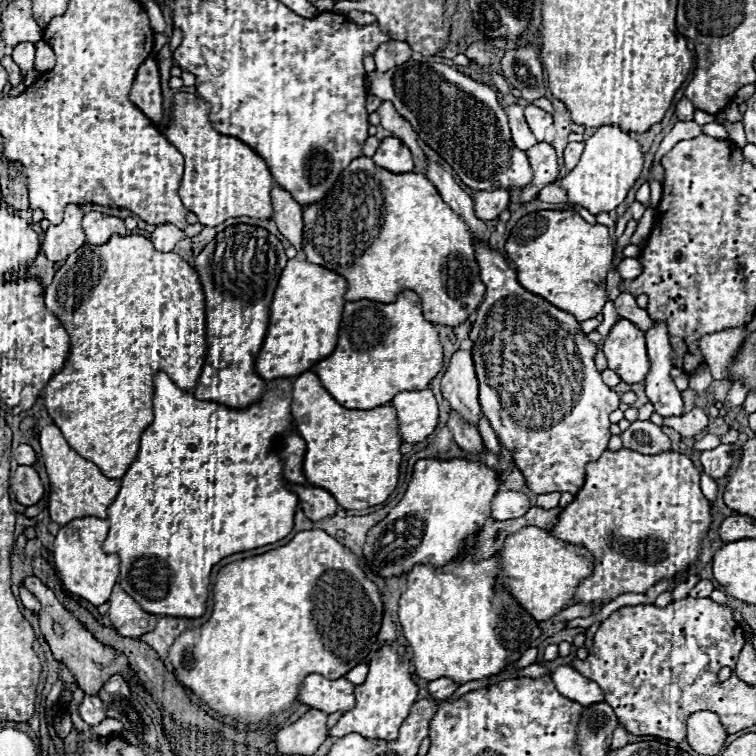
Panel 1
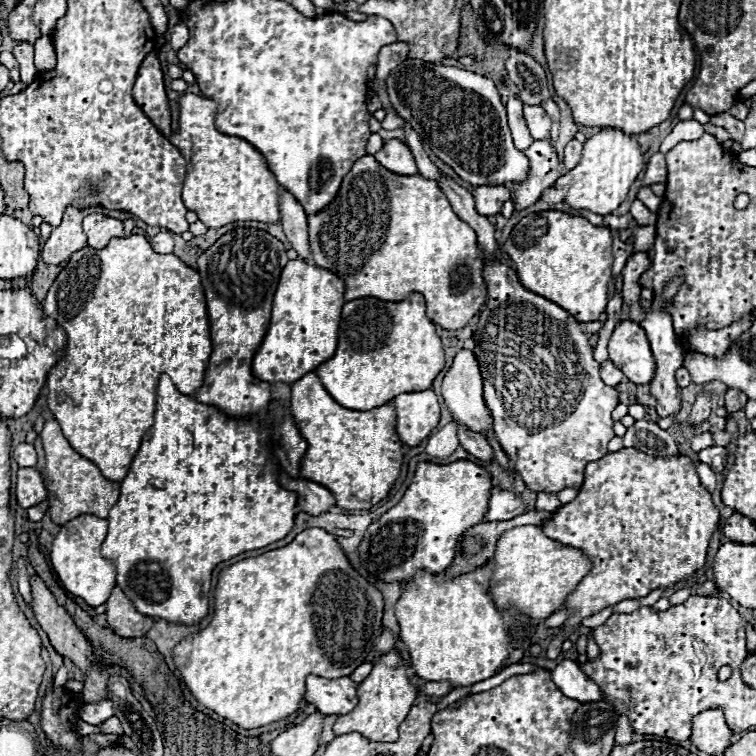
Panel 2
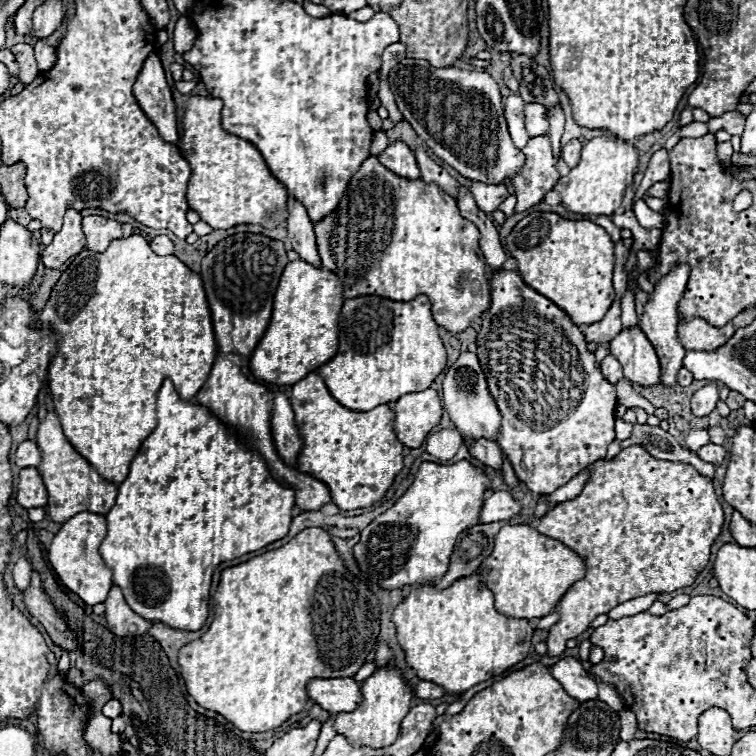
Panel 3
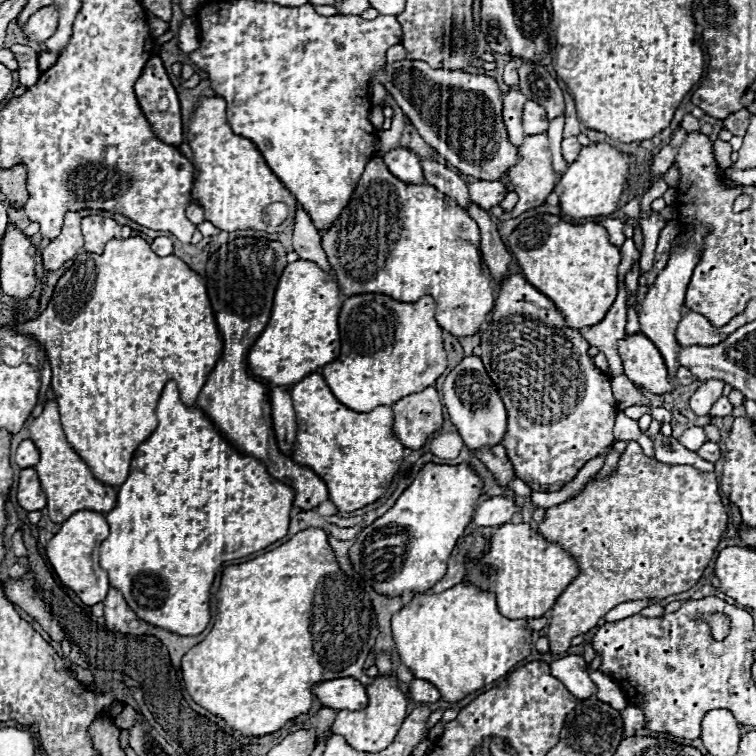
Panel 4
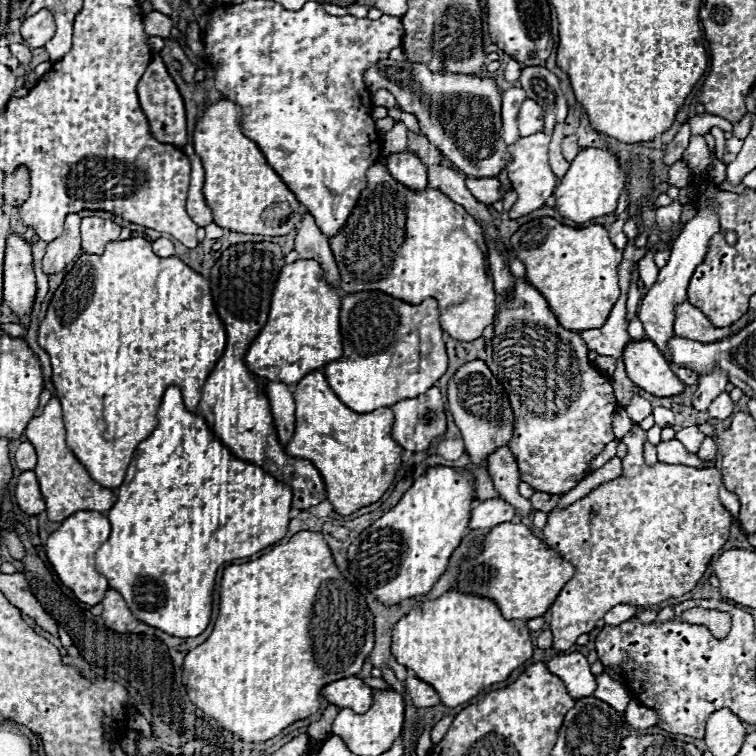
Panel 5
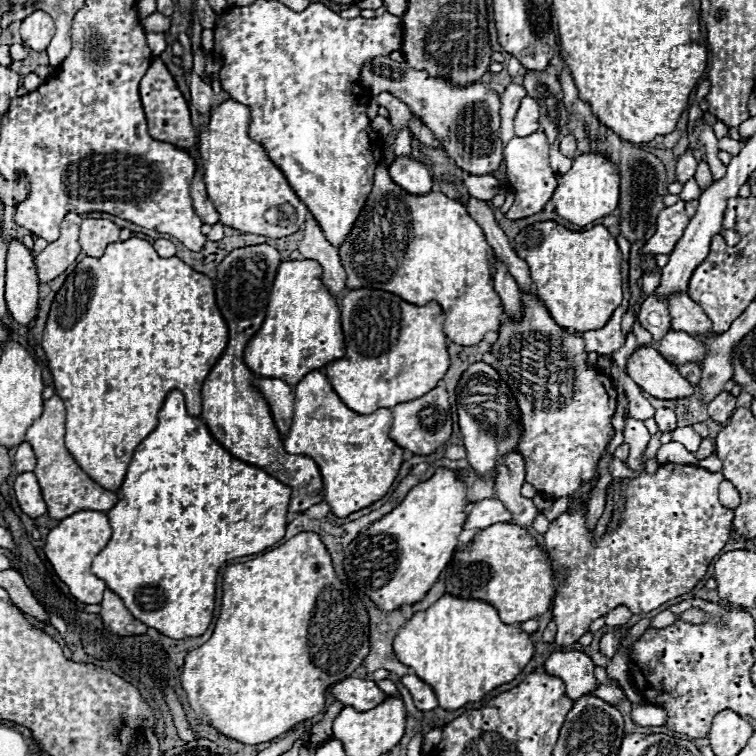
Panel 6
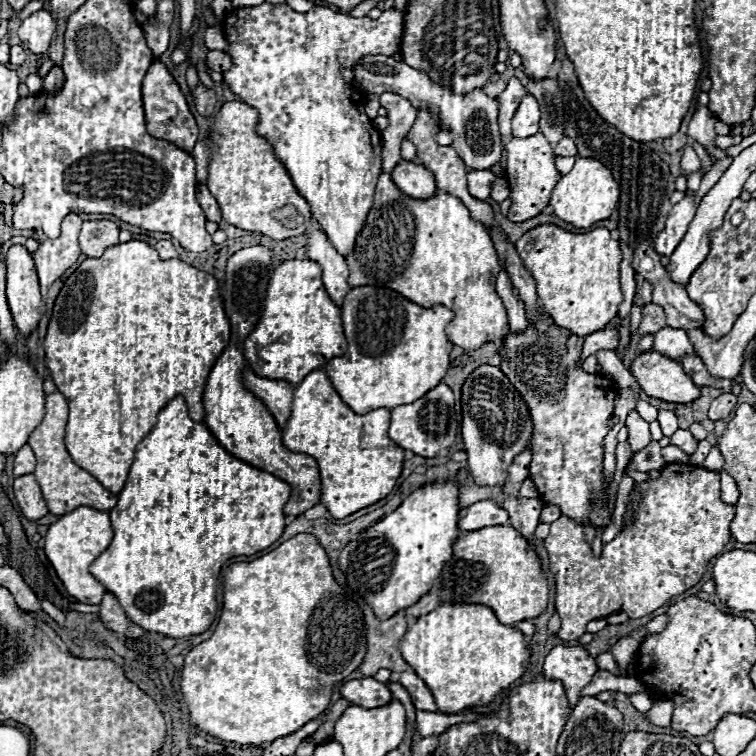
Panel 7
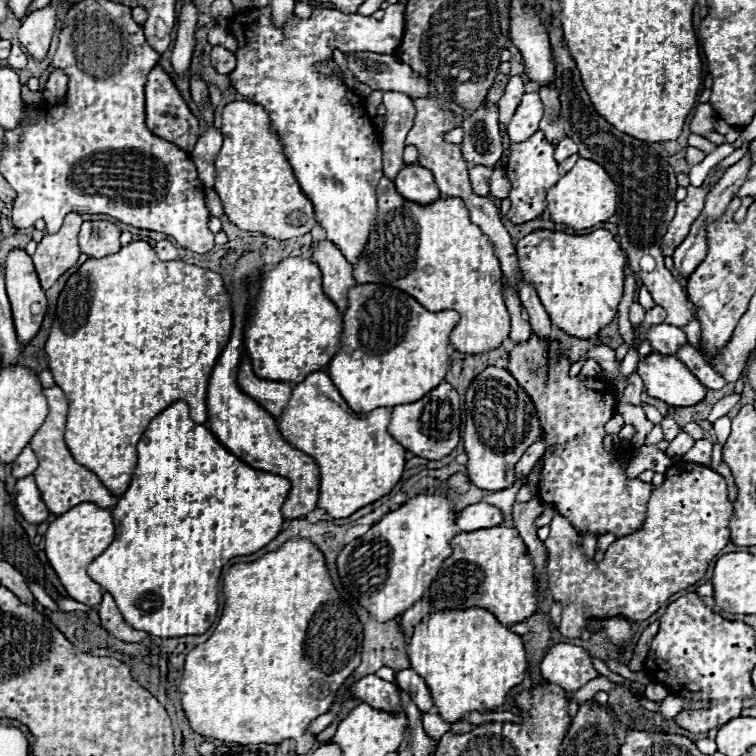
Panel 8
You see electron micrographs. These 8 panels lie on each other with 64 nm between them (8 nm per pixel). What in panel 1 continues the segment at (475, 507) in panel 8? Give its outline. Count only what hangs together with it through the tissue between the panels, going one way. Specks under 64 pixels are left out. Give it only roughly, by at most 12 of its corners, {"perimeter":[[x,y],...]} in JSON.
{"perimeter":[[502,490],[492,498],[492,520],[528,512],[522,492]]}

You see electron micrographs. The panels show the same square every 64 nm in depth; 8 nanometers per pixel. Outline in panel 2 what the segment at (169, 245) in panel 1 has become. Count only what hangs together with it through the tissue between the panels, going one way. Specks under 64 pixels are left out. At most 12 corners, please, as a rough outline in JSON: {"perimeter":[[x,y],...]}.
{"perimeter":[[170,232],[150,238],[152,248],[158,254],[170,254],[174,240]]}

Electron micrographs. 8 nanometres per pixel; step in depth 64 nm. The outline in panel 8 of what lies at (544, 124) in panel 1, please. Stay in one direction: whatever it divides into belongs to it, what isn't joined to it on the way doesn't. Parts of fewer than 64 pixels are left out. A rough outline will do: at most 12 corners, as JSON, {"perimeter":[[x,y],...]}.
{"perimeter":[[526,92],[508,124],[510,142],[538,130],[544,106],[538,92]]}

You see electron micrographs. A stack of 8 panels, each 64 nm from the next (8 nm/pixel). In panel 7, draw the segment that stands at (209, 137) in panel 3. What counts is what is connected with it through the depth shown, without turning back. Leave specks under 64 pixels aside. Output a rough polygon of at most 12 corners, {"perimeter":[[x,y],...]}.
{"perimeter":[[226,102],[210,132],[208,188],[222,218],[272,240],[310,220],[258,110]]}

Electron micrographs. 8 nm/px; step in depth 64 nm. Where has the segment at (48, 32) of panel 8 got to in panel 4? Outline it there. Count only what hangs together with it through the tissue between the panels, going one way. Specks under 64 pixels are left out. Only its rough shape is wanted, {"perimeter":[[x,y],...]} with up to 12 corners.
{"perimeter":[[46,6],[30,16],[24,34],[42,44],[56,32],[58,12]]}

